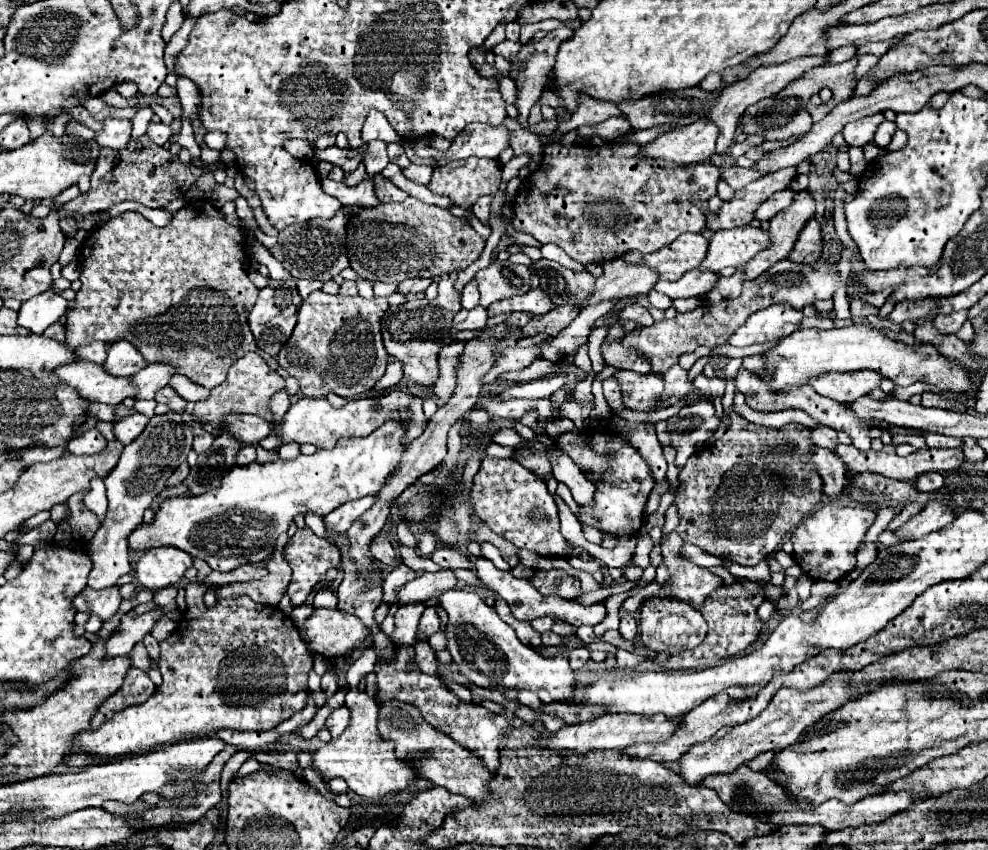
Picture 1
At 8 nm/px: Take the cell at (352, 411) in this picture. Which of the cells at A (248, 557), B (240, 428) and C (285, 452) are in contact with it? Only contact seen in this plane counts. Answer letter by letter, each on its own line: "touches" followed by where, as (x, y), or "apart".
A: touches (354, 436)
B: touches (266, 437)
C: touches (287, 442)

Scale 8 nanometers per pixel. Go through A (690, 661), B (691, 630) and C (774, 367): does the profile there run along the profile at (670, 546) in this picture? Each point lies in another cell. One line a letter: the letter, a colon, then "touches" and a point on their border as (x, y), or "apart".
A: touches (710, 595)
B: touches (681, 601)
C: apart

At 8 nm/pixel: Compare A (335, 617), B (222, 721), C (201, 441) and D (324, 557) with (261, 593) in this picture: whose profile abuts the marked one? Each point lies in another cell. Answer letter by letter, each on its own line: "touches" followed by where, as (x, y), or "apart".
A: apart
B: touches (248, 598)
C: apart
D: touches (290, 575)

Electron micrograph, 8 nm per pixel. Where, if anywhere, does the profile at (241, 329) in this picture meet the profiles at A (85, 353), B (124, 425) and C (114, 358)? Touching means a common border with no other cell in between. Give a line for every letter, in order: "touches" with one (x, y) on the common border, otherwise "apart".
A: touches (92, 343)
B: apart
C: touches (132, 346)

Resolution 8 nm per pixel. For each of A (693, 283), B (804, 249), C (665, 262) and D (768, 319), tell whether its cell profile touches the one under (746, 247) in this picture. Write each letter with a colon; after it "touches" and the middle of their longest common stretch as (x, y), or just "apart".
A: touches (707, 270)
B: apart
C: touches (704, 254)
D: apart

